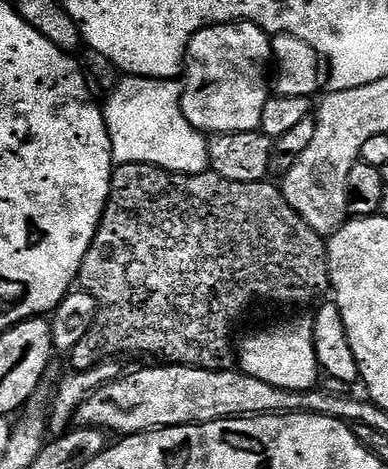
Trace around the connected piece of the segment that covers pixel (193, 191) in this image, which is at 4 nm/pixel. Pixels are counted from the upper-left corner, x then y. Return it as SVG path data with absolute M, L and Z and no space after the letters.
M128 163L117 164L110 177L110 196L106 207L102 211L102 219L94 234L92 245L88 253L84 253L82 268L78 271L77 282L84 290L98 302L98 312L94 318L92 329L68 353L70 367L75 371L87 371L97 363L113 360L114 355L155 355L155 360L165 361L179 367L199 367L209 371L228 371L236 363L236 339L234 343L234 322L253 305L254 299L267 299L270 303L279 303L282 307L294 307L297 303L310 303L317 295L331 290L330 286L330 253L328 243L321 235L317 235L288 205L282 196L281 186L270 184L270 181L261 183L241 183L228 181L228 177L220 177L214 171L207 170L199 175L182 175L152 164Z

